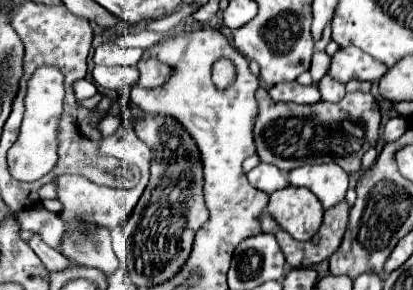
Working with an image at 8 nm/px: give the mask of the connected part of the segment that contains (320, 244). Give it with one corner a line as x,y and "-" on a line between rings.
343,199
343,203
338,203
324,212
321,229
313,239
293,241
291,235
287,235
287,231
283,229
279,229
275,237
291,267
307,267
329,259
335,253
335,249
339,249
339,243
343,241
347,229
347,221
349,203
347,199

